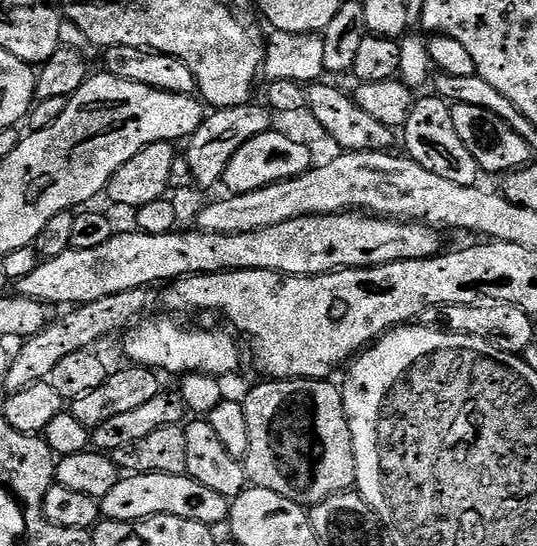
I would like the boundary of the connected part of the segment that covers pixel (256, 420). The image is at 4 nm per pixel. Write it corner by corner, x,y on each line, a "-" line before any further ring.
270,378
265,381
267,384
258,384
242,404
244,418
248,418
248,454
244,458
246,465
246,475
249,483
255,488
264,490
276,490
276,494
284,494
284,498
292,498
292,502
303,506
313,506
324,502
337,492
349,492
356,484
356,454
354,453
354,443
350,433
350,419
346,417
346,407
342,401
342,389
337,383
329,384
326,378
307,380
305,378

